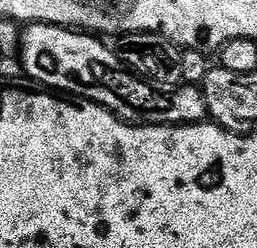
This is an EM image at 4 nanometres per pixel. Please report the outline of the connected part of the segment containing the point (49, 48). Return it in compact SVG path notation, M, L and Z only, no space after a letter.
M30 23L22 26L19 31L20 59L21 67L25 70L26 77L29 78L26 80L57 93L76 95L78 99L98 103L100 107L106 107L117 118L127 123L147 127L175 127L187 123L203 123L209 119L205 95L201 92L200 86L181 85L176 89L154 87L152 83L146 83L141 76L134 75L129 68L123 66L119 57L113 52L112 46L96 35L73 31L69 27L59 25Z

